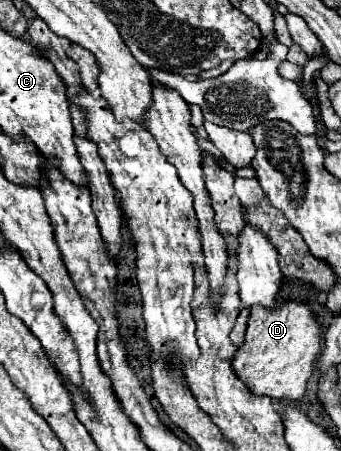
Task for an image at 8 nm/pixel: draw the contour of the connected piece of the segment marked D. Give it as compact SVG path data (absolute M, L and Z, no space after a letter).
M284 300L274 308L252 306L246 330L246 342L234 354L236 374L254 394L266 394L276 400L298 400L306 392L314 362L322 350L322 326L306 302Z

